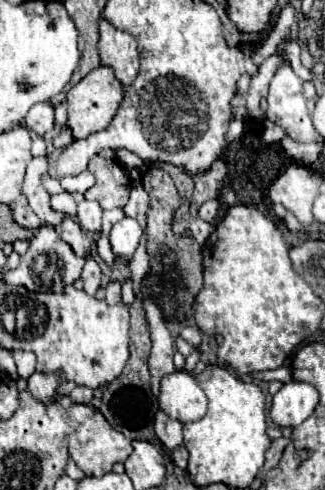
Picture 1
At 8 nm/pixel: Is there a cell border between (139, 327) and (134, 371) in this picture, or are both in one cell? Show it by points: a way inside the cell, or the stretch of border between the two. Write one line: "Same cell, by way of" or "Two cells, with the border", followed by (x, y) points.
Same cell, by way of (140, 349)

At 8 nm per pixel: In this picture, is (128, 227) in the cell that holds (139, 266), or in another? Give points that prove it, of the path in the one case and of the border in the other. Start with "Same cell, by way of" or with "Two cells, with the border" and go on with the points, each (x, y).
Two cells, with the border (129, 265), (131, 265), (133, 254), (135, 254), (135, 252), (137, 251), (137, 248), (141, 243), (142, 237), (145, 236)

